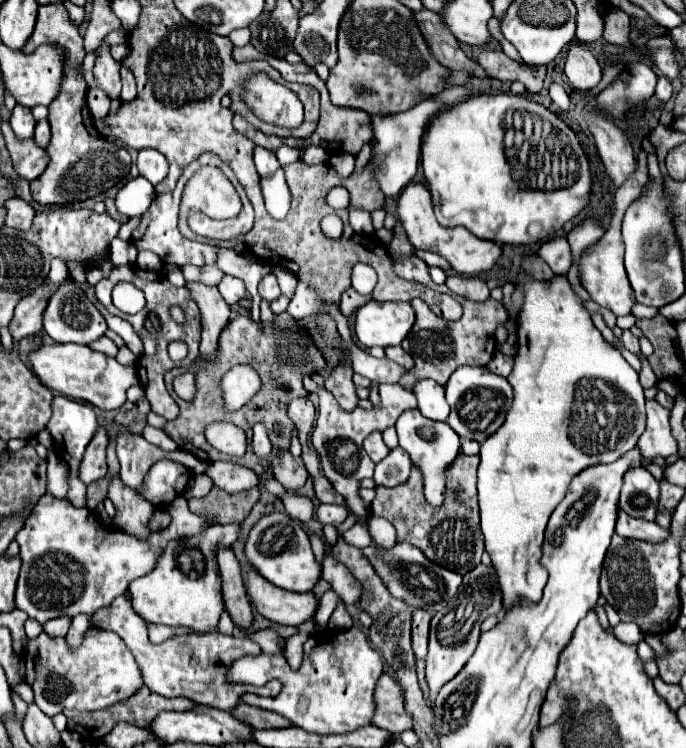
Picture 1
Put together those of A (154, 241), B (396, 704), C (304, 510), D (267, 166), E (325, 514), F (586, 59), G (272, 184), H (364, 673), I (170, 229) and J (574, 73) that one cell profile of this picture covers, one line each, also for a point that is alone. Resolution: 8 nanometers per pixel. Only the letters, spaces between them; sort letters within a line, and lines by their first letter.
A I
B
C
D
E
F J
G
H

